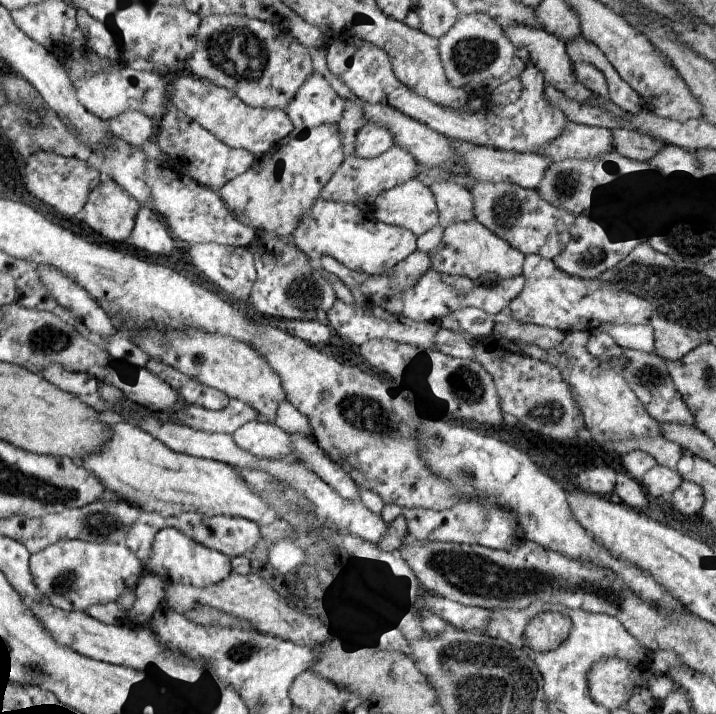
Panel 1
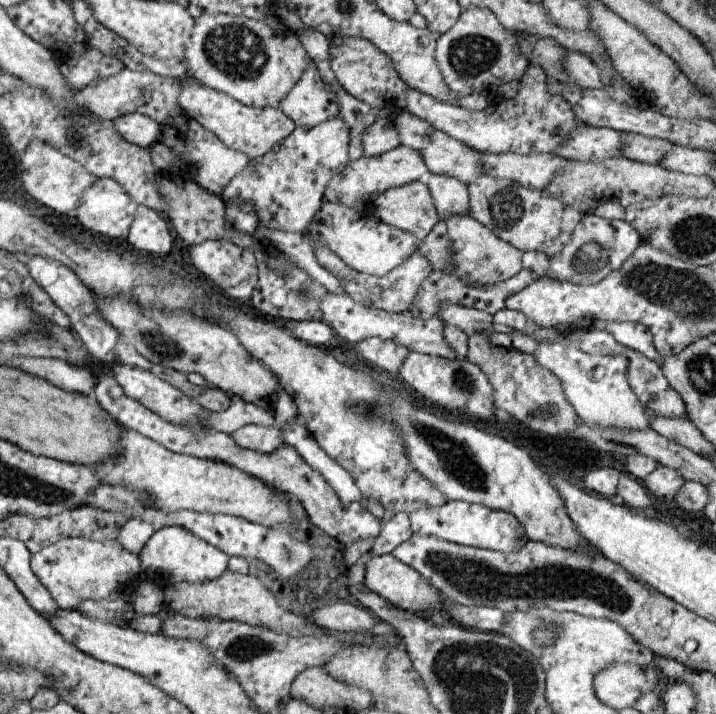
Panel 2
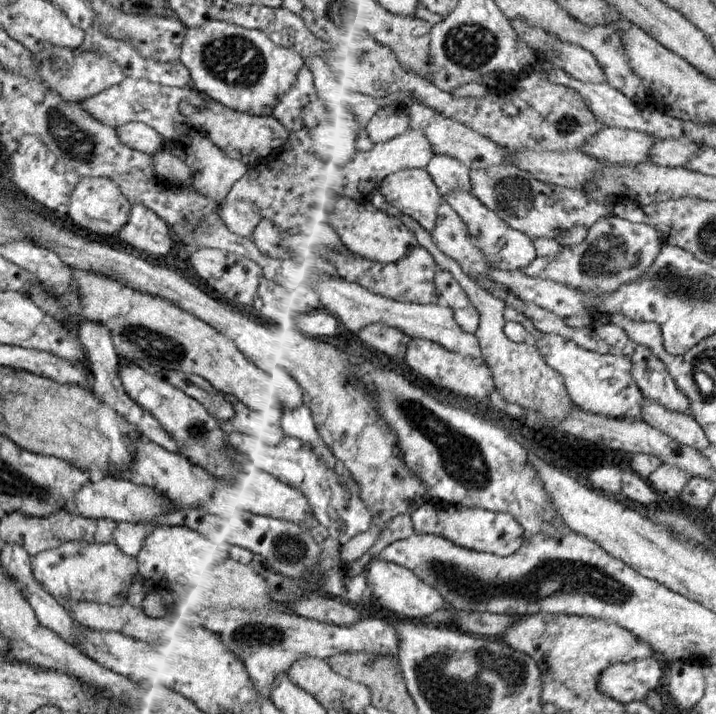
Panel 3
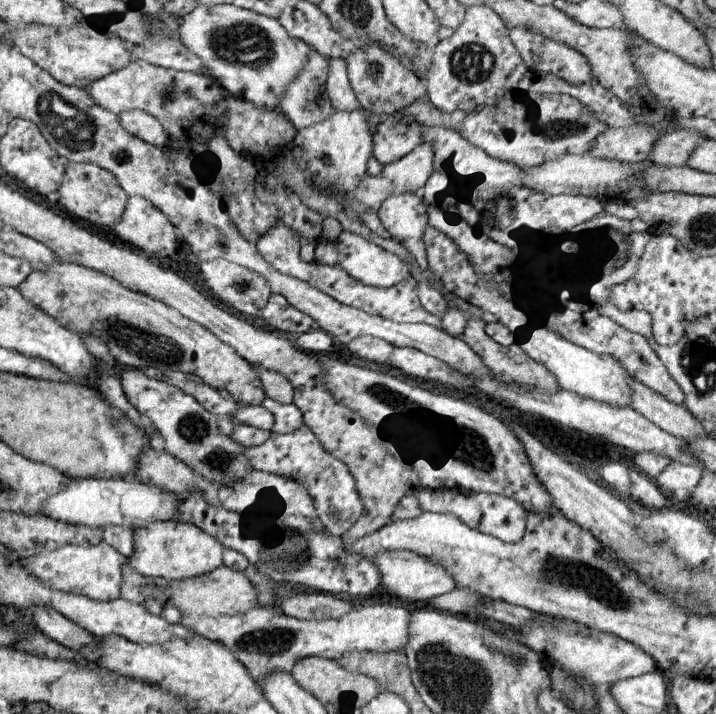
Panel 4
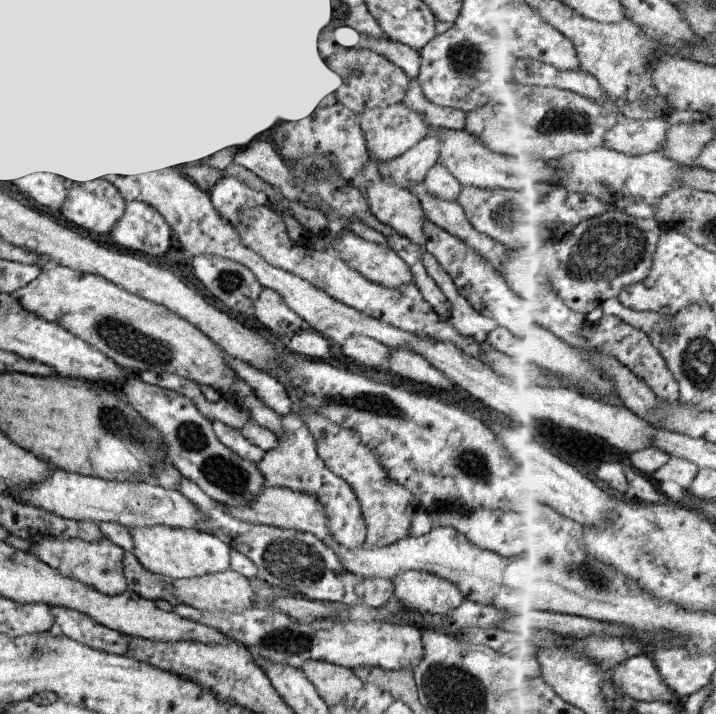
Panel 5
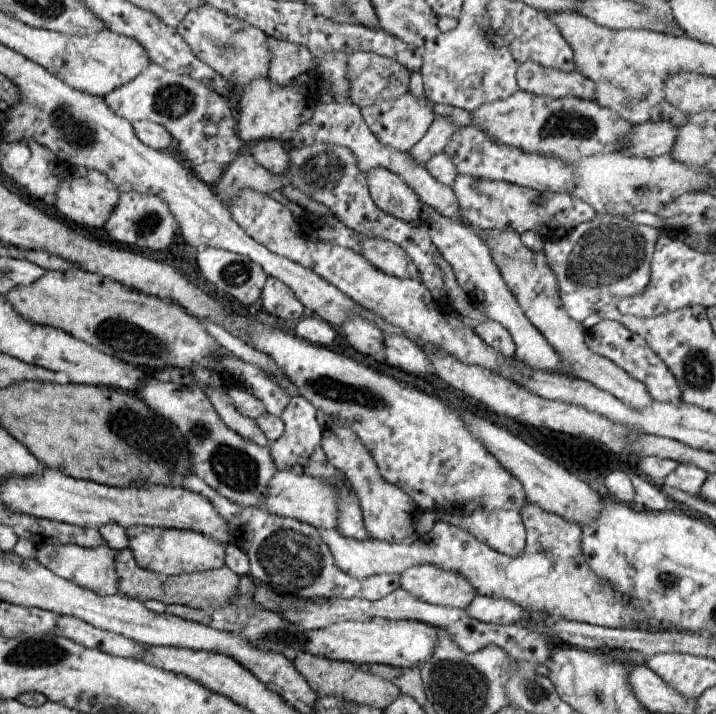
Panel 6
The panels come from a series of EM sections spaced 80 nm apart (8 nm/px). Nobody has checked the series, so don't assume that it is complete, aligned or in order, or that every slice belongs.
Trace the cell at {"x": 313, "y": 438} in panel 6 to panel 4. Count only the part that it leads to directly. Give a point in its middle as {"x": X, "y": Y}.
{"x": 295, "y": 454}

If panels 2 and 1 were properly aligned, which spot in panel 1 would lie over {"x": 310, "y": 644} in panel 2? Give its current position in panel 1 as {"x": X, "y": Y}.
{"x": 310, "y": 644}

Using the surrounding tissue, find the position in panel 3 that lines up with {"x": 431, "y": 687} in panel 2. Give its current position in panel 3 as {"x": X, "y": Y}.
{"x": 419, "y": 692}

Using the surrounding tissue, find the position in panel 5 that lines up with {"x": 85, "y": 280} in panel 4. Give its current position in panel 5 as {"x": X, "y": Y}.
{"x": 87, "y": 286}

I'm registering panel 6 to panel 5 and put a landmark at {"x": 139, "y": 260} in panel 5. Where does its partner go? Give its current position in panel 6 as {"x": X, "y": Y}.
{"x": 142, "y": 256}

